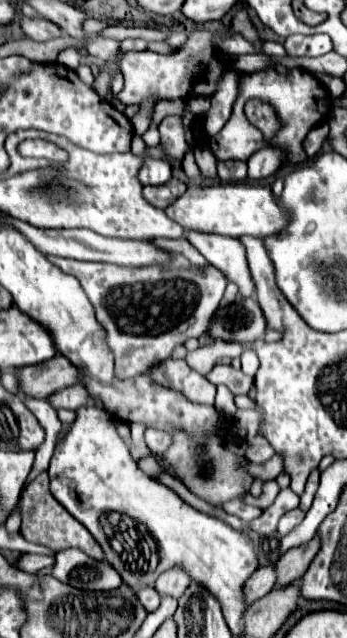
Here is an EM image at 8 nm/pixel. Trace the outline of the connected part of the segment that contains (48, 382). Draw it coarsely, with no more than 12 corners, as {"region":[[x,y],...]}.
{"region":[[59,353],[19,369],[21,393],[47,399],[81,371]]}

